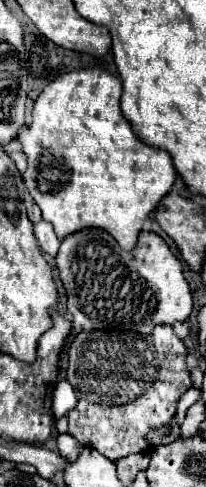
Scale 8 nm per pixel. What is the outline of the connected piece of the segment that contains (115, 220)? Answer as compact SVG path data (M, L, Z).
M101 68L73 70L61 74L43 88L33 106L33 122L29 132L19 138L27 156L27 170L23 182L41 208L43 220L51 222L59 240L83 228L103 228L123 250L137 244L145 218L159 206L161 198L171 190L177 172L173 160L165 150L149 148L135 138L131 124L123 118L119 108L121 80Z

